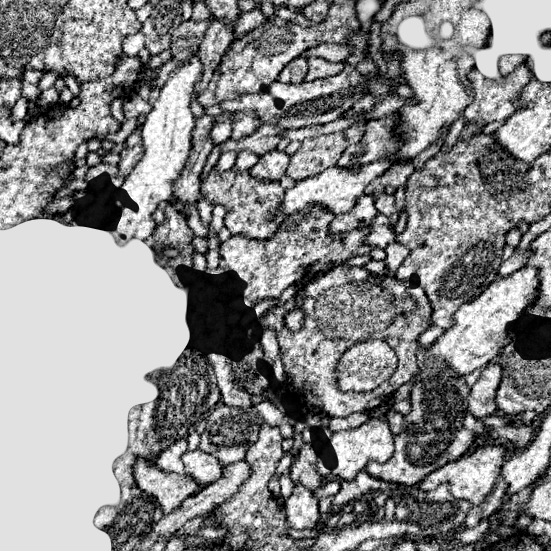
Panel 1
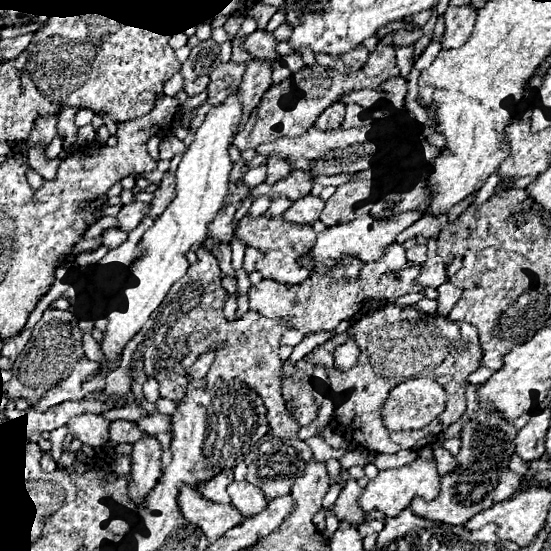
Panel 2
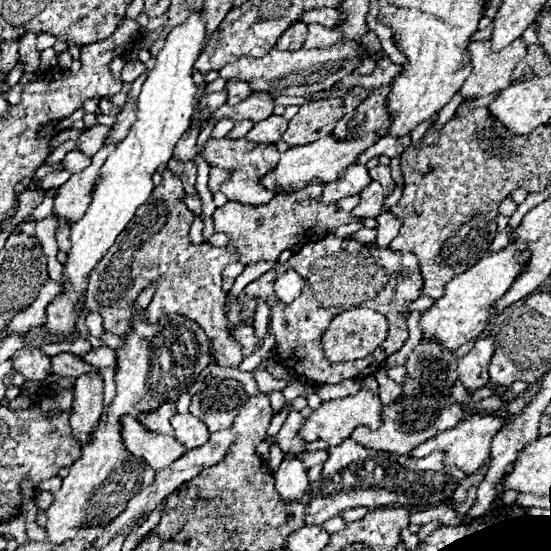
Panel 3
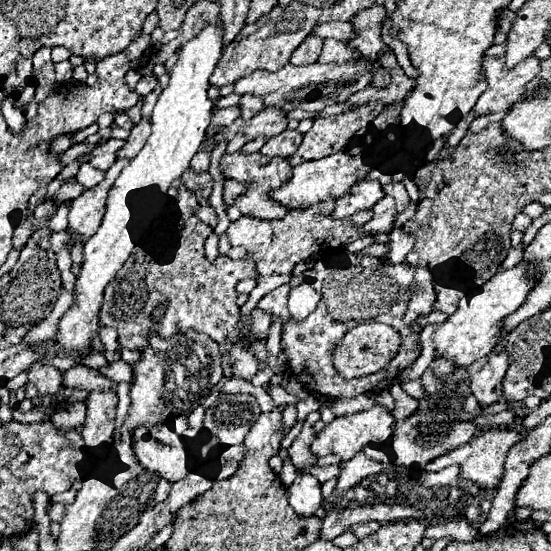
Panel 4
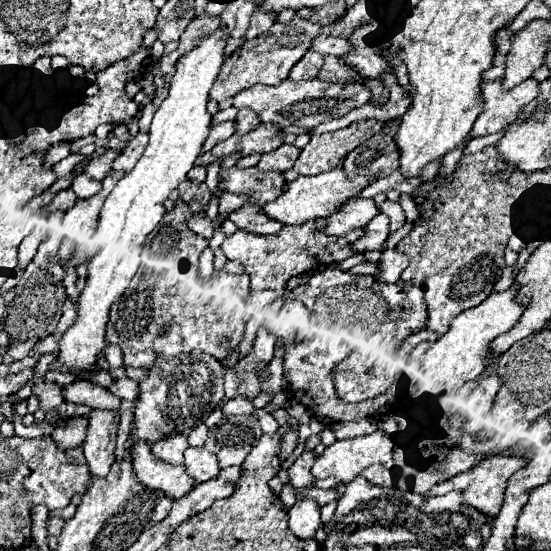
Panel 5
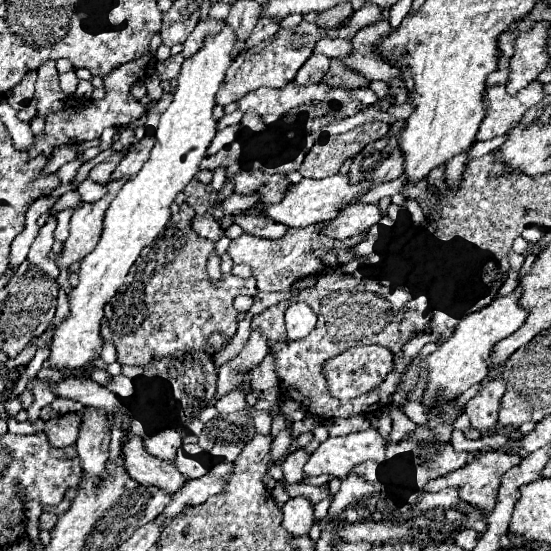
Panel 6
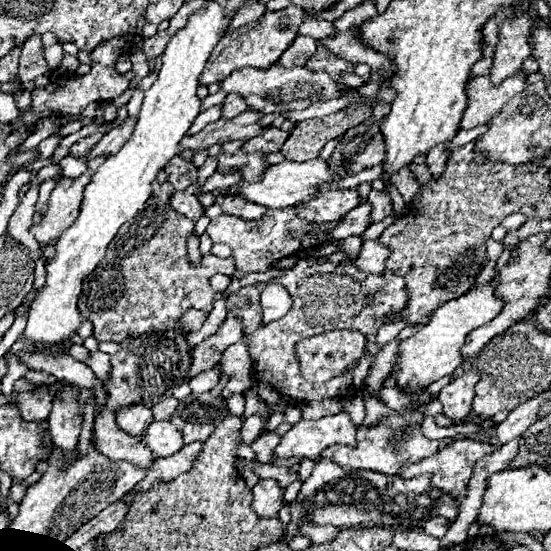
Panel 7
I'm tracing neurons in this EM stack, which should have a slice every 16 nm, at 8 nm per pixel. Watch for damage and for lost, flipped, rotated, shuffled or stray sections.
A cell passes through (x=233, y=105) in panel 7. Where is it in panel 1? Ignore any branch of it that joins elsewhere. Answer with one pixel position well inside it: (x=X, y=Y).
(x=245, y=123)

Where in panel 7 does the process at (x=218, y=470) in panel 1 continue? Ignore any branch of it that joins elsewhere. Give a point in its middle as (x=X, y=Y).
(x=162, y=438)

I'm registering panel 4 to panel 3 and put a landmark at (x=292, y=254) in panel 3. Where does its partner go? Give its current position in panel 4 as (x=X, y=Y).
(x=307, y=269)

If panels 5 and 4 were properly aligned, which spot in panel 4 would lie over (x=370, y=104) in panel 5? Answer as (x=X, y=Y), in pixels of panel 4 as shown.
(x=371, y=86)

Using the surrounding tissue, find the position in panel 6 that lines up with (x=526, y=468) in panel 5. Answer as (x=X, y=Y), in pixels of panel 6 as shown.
(x=520, y=465)

